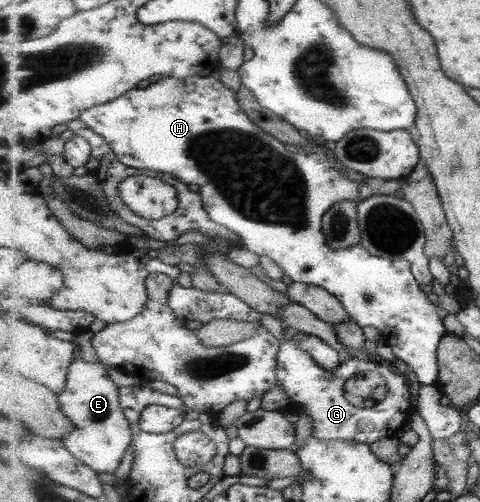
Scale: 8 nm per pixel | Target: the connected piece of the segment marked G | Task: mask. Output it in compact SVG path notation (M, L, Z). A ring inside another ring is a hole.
M283 340L278 353L277 384L311 418L311 436L323 441L343 440L371 445L386 437L396 437L397 431L411 417L409 382L391 364L344 356L336 371L327 371L297 342Z

